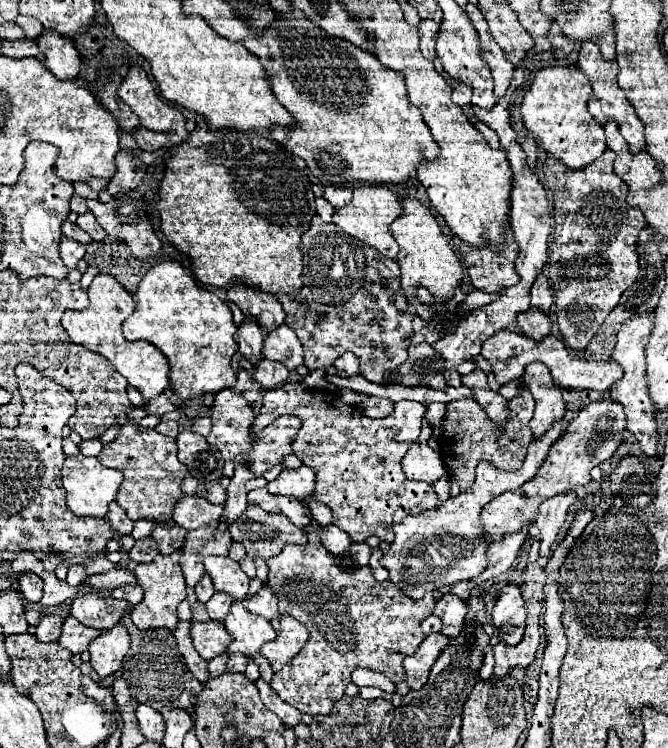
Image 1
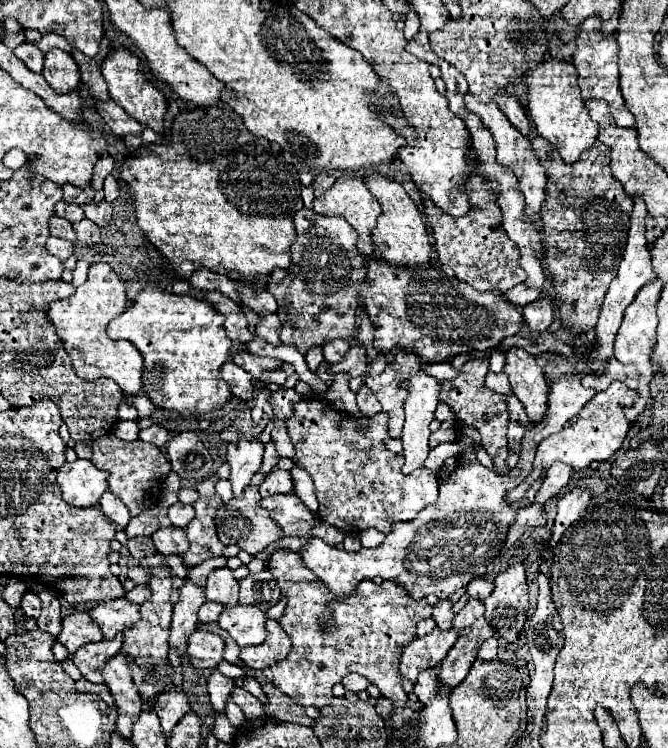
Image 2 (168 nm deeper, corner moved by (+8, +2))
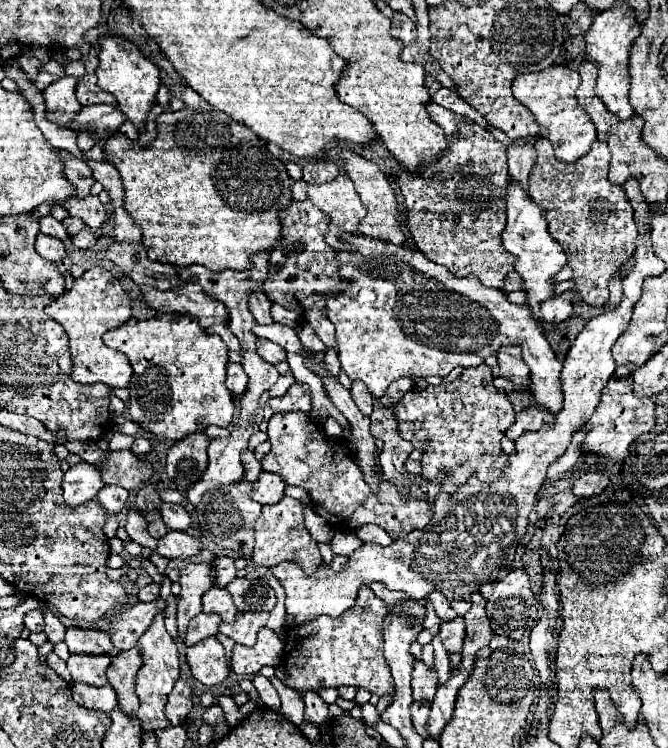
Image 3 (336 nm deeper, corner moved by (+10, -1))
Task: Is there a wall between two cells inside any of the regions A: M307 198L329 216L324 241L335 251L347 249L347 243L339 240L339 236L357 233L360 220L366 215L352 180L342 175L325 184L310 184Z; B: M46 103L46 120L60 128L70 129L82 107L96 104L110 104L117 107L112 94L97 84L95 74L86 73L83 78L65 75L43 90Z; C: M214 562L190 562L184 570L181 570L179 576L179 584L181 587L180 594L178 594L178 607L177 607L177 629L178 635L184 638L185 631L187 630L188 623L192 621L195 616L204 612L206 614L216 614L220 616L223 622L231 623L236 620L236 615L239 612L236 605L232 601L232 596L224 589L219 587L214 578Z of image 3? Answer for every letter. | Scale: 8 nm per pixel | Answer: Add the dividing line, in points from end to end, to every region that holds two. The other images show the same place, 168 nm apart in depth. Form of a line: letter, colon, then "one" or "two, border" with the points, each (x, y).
A: one
B: two, border (78, 78), (76, 98), (83, 106)
C: two, border (216, 585), (210, 587), (201, 596), (202, 611)

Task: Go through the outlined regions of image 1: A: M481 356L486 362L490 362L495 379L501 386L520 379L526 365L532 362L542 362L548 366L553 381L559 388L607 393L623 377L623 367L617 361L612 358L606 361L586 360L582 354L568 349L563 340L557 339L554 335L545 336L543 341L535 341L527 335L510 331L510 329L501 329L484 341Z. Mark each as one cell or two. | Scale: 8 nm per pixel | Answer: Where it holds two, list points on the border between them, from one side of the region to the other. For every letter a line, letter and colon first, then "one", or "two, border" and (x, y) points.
A: one

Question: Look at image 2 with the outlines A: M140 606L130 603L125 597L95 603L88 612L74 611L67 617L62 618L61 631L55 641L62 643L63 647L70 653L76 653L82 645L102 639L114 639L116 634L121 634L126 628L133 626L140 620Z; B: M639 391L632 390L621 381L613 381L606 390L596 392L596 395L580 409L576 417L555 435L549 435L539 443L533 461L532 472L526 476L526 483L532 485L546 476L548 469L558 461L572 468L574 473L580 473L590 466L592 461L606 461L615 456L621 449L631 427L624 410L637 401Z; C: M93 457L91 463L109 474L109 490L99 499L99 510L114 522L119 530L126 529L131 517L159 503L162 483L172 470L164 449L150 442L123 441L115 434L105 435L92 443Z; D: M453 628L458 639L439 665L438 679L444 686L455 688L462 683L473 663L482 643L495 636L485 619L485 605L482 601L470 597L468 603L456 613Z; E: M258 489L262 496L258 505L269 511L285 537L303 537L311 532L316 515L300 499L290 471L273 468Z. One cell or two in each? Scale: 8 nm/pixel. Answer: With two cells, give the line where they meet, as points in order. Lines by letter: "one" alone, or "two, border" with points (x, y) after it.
A: two, border (88, 612), (97, 625), (104, 638)
B: one
C: two, border (109, 491), (121, 500), (131, 516)
D: one
E: two, border (295, 492), (274, 493), (262, 498)

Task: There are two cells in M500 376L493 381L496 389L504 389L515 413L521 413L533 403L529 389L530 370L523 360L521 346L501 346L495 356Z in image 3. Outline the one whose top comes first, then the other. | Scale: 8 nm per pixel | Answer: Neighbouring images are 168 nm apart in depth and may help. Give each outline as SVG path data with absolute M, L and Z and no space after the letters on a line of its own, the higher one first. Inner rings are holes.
M501 346L495 357L498 358L497 363L500 366L499 377L509 380L516 390L529 386L530 370L523 360L521 346Z
M495 378L493 381L494 387L496 389L504 389L507 393L507 396L512 403L512 407L515 413L521 413L523 410L526 410L533 403L533 397L531 397L531 392L529 387L524 387L523 390L516 390L513 384L505 378Z

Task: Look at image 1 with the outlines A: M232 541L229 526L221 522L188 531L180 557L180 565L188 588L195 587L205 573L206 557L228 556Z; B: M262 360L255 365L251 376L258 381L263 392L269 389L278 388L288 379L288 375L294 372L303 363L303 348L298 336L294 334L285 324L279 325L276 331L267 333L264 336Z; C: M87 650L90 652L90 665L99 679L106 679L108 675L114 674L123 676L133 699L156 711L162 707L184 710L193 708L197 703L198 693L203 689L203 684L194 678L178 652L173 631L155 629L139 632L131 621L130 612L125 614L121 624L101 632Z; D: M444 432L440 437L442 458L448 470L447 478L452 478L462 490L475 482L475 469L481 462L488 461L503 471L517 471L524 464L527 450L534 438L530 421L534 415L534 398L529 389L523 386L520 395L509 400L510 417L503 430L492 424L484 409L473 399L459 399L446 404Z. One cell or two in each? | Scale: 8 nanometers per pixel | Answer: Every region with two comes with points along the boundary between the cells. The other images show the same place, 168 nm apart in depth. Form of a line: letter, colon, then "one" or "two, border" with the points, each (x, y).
A: one
B: two, border (263, 358), (278, 360), (291, 371)
C: two, border (120, 624), (129, 634), (130, 643), (128, 650), (123, 656), (119, 674)
D: one

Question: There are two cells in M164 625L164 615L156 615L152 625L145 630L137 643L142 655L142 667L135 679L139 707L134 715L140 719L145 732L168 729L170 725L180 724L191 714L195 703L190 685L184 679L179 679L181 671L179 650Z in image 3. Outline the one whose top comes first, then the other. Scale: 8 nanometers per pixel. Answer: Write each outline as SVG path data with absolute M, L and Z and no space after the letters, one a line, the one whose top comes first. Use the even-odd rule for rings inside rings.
M156 615L152 625L148 627L148 630L145 630L137 643L142 655L142 667L137 672L135 679L135 690L139 699L139 707L134 715L140 719L142 729L145 732L168 729L171 725L166 715L165 706L181 671L179 650L164 625L164 615Z
M178 679L173 686L172 693L167 698L166 715L172 726L180 724L191 714L195 699L190 685L184 679Z

